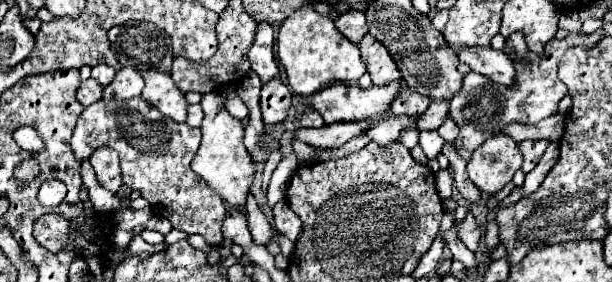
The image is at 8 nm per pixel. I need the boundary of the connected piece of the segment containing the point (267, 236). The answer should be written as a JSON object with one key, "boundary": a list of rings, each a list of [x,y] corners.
{"boundary":[[[253,194],[247,196],[247,202],[245,202],[245,214],[247,214],[247,222],[249,222],[249,232],[251,232],[255,244],[277,242],[279,248],[281,248],[281,254],[283,254],[285,258],[291,256],[291,252],[293,252],[293,242],[289,242],[283,234],[273,232],[269,220],[267,220],[267,218],[263,216],[263,212],[259,210],[257,200],[255,200]]]}

